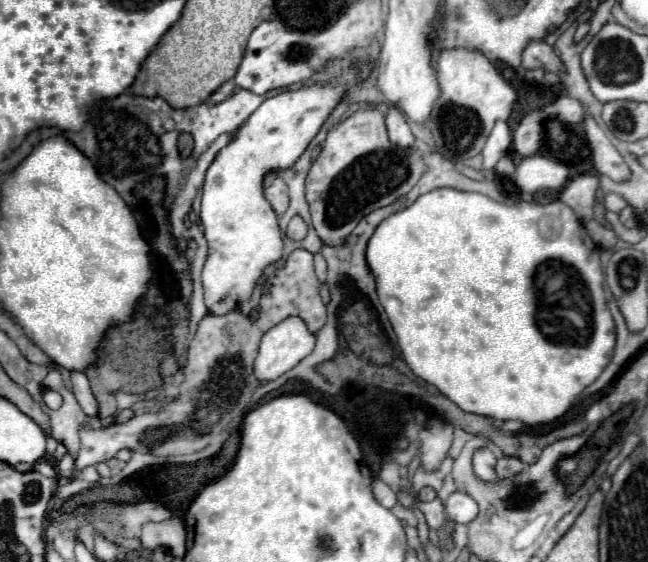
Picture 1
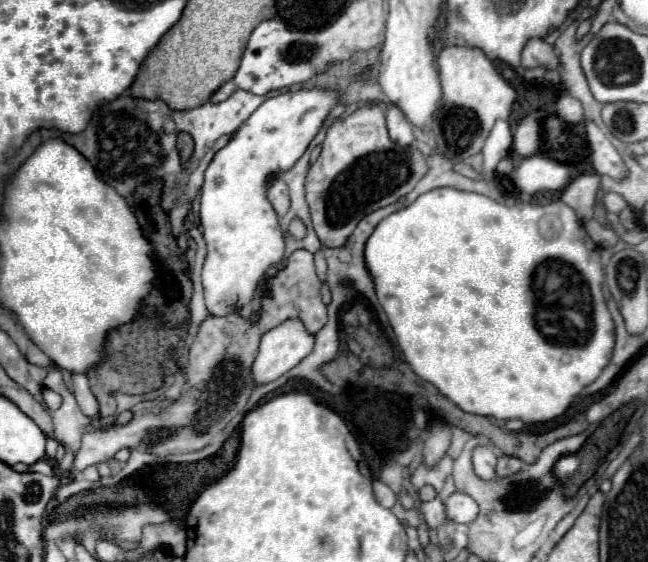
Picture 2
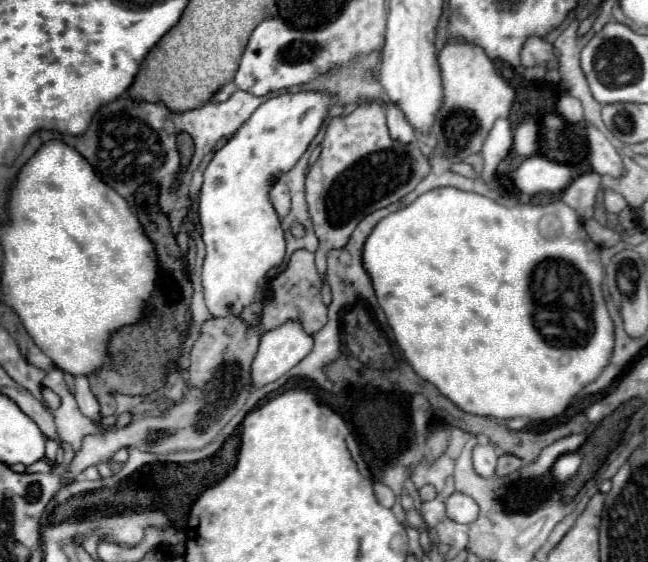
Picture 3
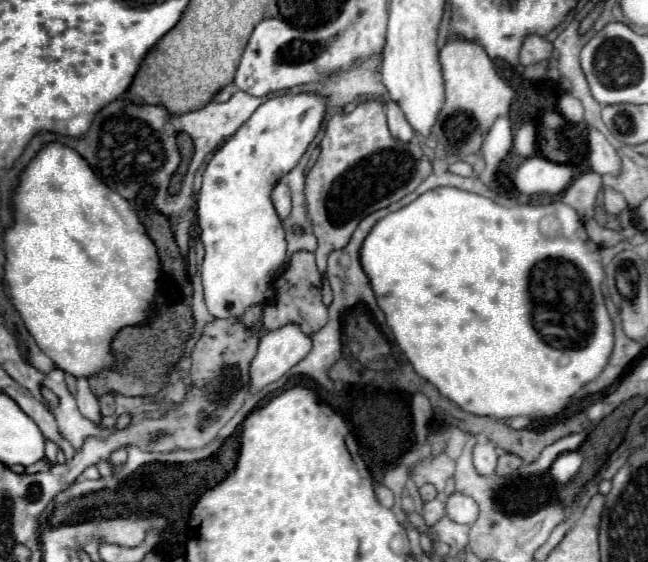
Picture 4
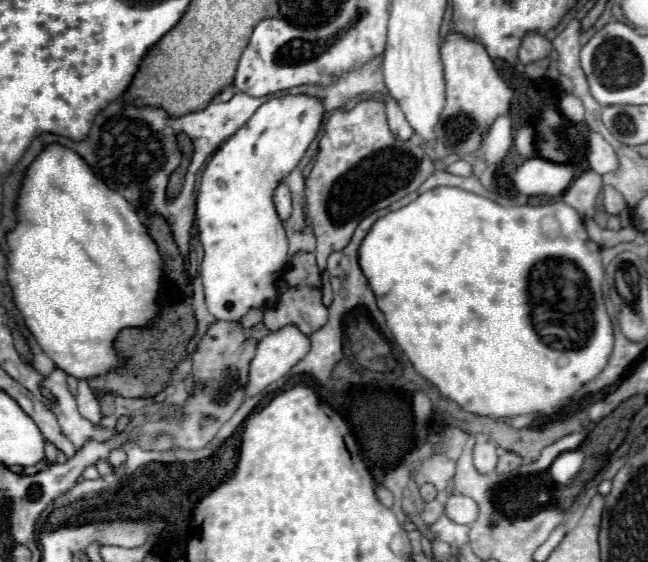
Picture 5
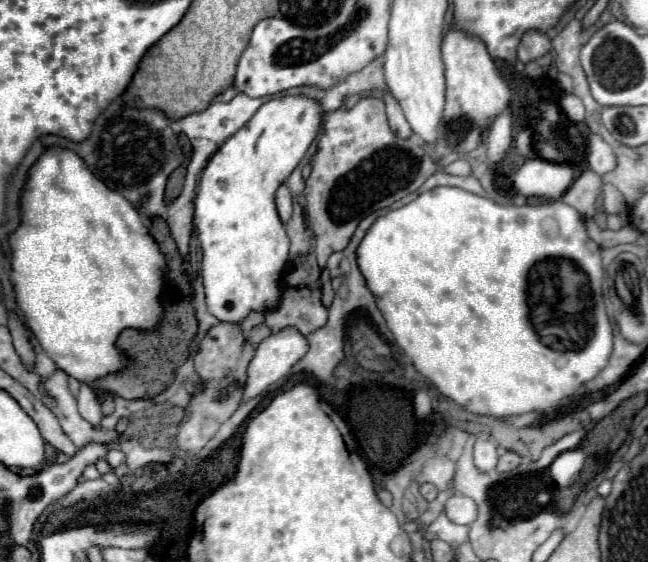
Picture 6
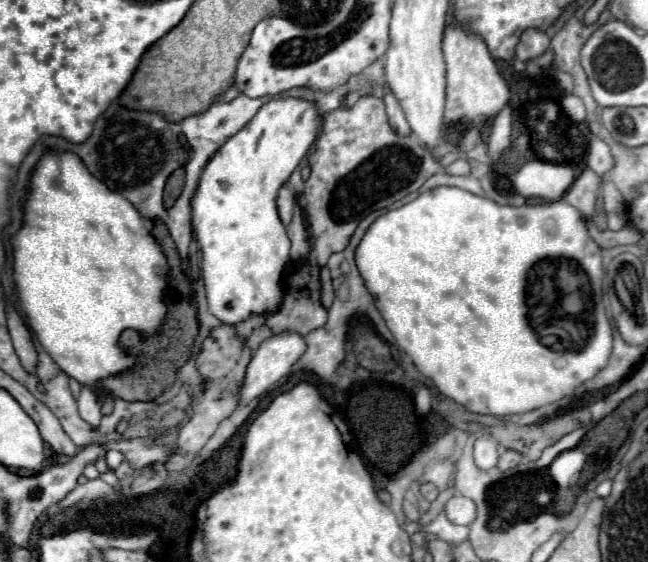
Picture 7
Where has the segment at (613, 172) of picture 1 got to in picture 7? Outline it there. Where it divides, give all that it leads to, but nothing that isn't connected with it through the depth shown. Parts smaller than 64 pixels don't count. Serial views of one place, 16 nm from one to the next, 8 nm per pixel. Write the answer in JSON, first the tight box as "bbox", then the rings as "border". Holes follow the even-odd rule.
{"bbox":[588,136,614,174],"border":[[[592,136],[590,140],[590,154],[588,154],[588,166],[598,174],[606,174],[608,170],[614,168],[614,156],[610,152],[610,146],[600,140],[598,136]]]}

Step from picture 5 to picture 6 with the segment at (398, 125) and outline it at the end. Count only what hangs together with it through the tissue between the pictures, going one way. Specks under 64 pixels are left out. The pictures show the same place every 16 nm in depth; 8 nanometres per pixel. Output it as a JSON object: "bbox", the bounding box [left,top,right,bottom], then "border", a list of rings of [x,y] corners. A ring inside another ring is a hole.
{"bbox":[384,94,412,138],"border":[[[390,94],[384,96],[384,104],[386,104],[386,114],[388,114],[388,124],[392,128],[392,132],[400,138],[410,138],[412,136],[412,128],[408,124],[408,120],[404,118],[404,112],[400,108],[400,104],[396,100],[392,100]]]}

